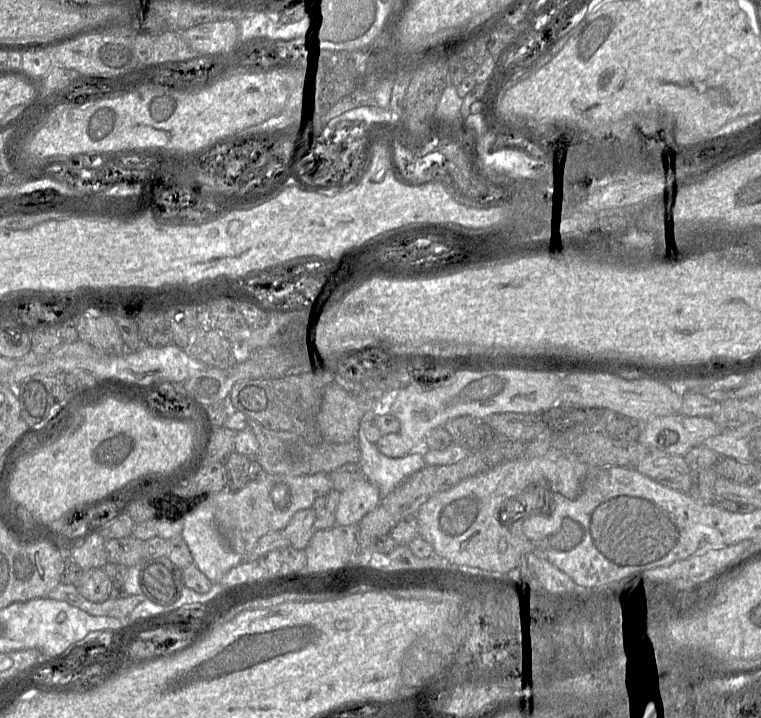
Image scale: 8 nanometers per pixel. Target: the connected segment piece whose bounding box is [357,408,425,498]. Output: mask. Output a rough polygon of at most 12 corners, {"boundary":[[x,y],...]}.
{"boundary":[[365,412],[357,432],[363,476],[382,496],[425,467],[422,452],[390,458],[365,437]]}

